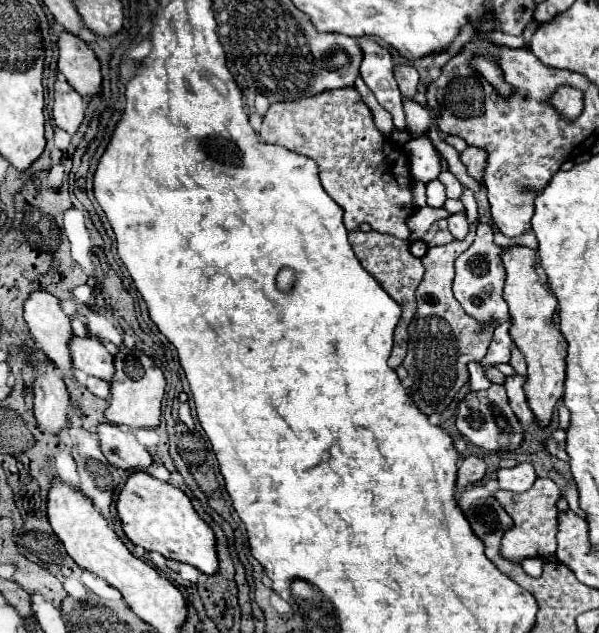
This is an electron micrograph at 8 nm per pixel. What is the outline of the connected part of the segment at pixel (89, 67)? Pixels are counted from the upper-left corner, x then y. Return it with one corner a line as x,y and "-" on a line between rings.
62,30
58,34
58,70
66,76
68,84
82,96
94,96
100,92
100,62
88,44

